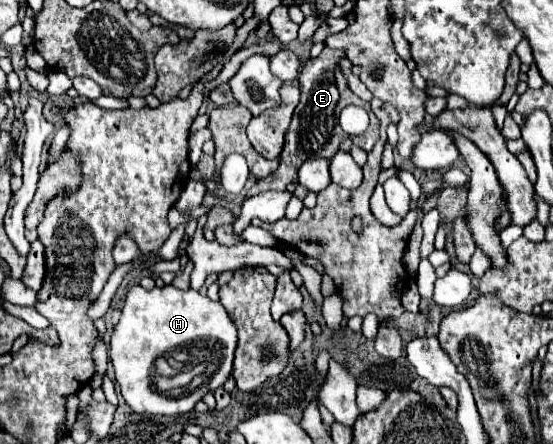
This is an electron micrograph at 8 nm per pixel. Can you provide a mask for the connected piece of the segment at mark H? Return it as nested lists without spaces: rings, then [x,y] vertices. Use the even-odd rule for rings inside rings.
[[[136,285],[128,291],[122,317],[114,327],[110,341],[110,359],[116,371],[116,383],[120,385],[122,397],[132,407],[134,413],[150,413],[150,415],[180,415],[192,411],[196,401],[200,401],[208,391],[224,385],[232,371],[232,359],[236,349],[236,327],[230,321],[224,307],[194,289],[176,289],[172,285],[164,285],[162,289],[154,287],[146,291]],[[196,343],[188,355],[188,375],[198,381],[190,381],[188,387],[174,387],[172,395],[160,393],[154,387],[152,365],[156,357],[166,351]]]

